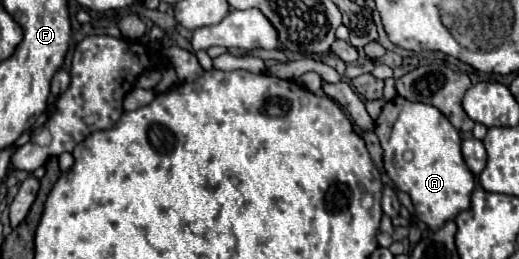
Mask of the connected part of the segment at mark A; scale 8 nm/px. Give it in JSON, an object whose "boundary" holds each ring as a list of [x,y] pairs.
{"boundary":[[[396,96],[386,102],[384,114],[376,118],[376,134],[382,138],[384,168],[398,190],[412,198],[416,216],[430,228],[440,228],[446,220],[452,220],[460,210],[470,208],[470,196],[474,192],[474,176],[466,168],[460,146],[458,130],[430,104],[414,104]]]}

